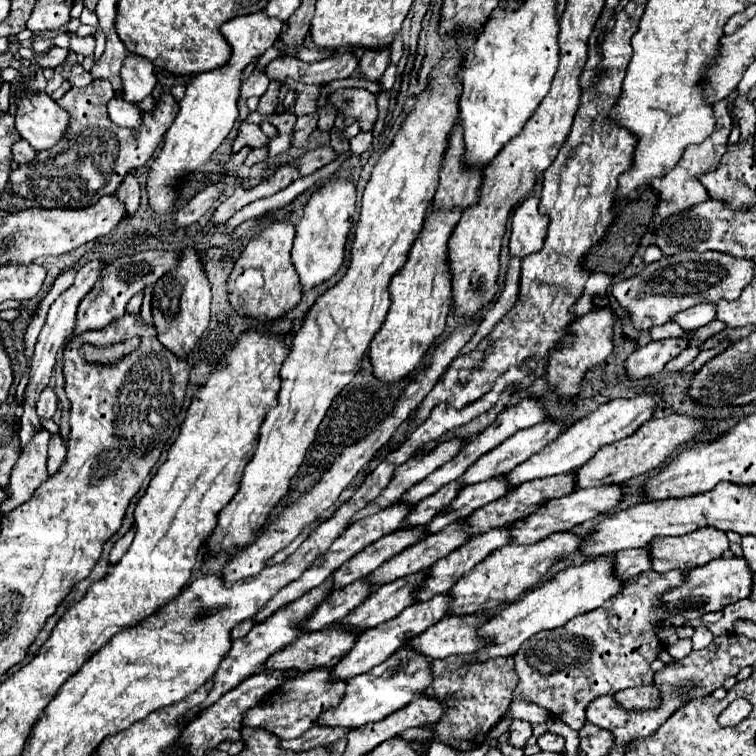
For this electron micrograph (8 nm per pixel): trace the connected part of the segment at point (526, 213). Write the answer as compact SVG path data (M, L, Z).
M527 198L513 214L511 222L511 254L513 256L527 256L537 252L543 246L545 232L547 232L549 218L539 214L539 198Z

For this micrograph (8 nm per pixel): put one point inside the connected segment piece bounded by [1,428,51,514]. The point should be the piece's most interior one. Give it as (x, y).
(30, 472)

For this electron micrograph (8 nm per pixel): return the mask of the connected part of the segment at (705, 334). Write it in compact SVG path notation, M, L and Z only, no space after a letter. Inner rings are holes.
M713 320L711 324L707 324L707 326L703 326L703 328L699 328L699 330L693 330L693 332L689 332L689 336L691 336L691 340L707 340L707 338L711 338L711 336L717 334L717 332L721 332L721 322L719 320Z

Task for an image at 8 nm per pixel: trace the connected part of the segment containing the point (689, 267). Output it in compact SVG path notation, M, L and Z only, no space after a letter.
M679 252L647 264L635 276L623 278L611 286L611 294L631 318L635 330L651 330L673 320L685 308L701 302L717 304L721 298L737 300L741 290L753 278L753 260L735 258L721 252Z

